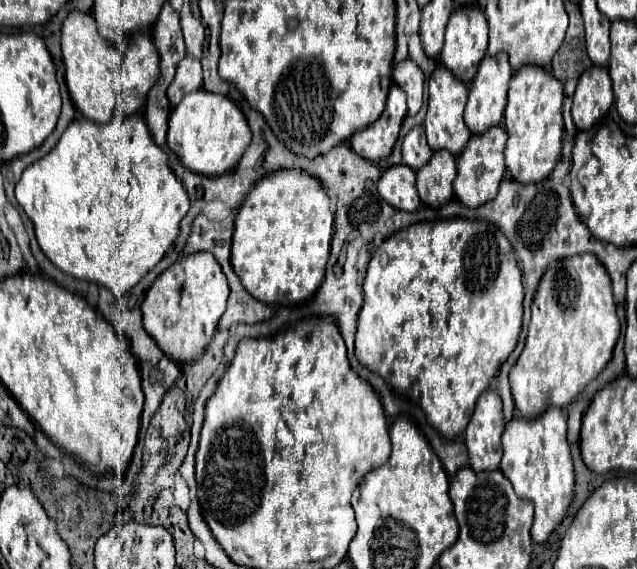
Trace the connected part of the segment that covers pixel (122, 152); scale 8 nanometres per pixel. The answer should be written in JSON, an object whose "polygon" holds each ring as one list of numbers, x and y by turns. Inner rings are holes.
{"polygon":[[134,113,130,117,126,117,122,123,108,123,108,125,100,125,94,121,88,121,86,117,76,119,68,125,68,129,64,131,64,135,60,137,58,145,52,149,52,153,48,153,48,157,42,157,40,161,36,161,32,167,28,167,22,173,22,179,16,185,16,199,22,205,24,213,32,219,34,229,36,229,36,237,38,243,42,245,42,251,46,253,46,257,64,273,84,279,84,281,94,281,98,285,108,287,116,297,124,297,124,293,128,293,146,273,148,269,152,269,162,257,164,253,174,245,174,239,180,231,180,221,184,219,184,215,188,213,190,201,188,201,188,193,182,185,182,181,170,171,168,161,166,161,166,153,152,141,152,135,148,133,146,121]]}

